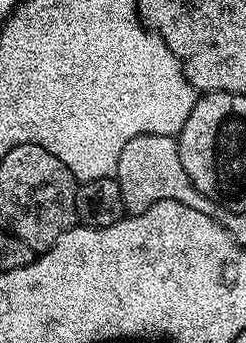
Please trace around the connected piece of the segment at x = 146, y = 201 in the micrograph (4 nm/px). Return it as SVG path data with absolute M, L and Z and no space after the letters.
M141 133L131 139L131 143L123 147L123 155L119 155L119 167L115 176L119 191L123 191L126 214L136 215L147 211L147 207L163 199L187 203L187 207L195 207L195 211L214 212L213 201L204 197L195 183L191 183L187 171L183 171L183 159L179 159L177 142L167 135Z

